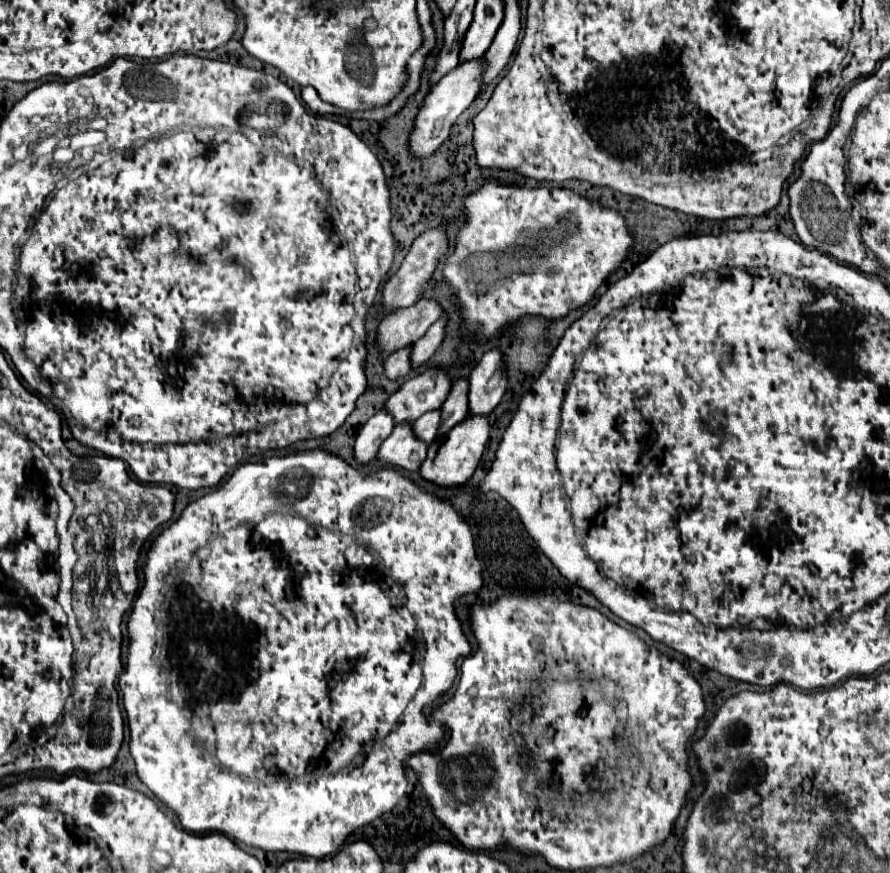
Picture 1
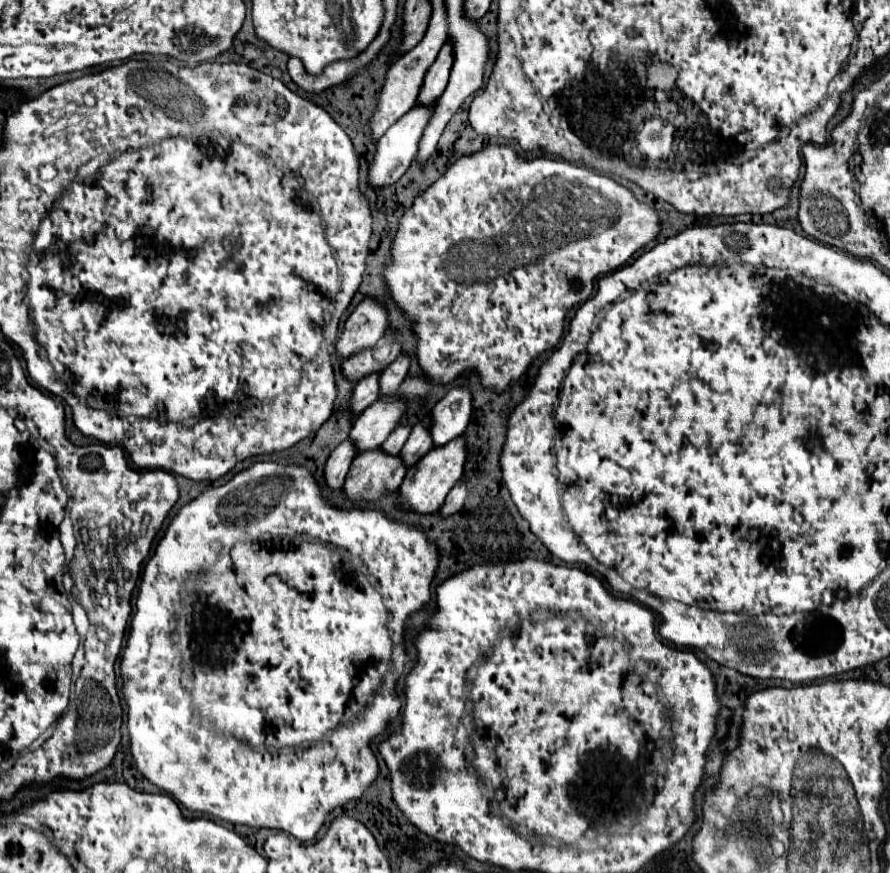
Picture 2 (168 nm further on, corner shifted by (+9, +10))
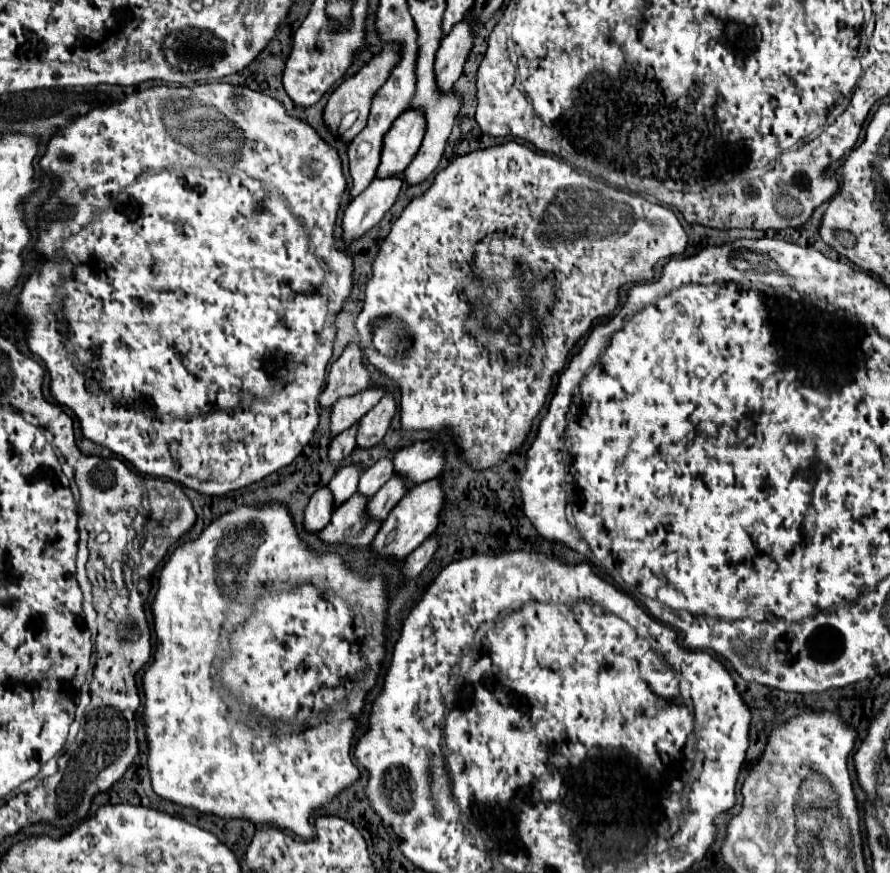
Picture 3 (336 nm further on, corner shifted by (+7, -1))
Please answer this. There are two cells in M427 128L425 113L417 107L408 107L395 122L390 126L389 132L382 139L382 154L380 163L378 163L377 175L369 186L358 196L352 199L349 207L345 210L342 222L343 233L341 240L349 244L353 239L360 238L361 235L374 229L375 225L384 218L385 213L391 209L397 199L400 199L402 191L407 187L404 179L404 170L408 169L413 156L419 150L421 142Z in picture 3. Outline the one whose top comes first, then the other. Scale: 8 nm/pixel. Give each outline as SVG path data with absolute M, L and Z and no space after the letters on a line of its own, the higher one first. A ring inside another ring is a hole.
M408 107L382 139L382 154L376 176L404 175L404 170L408 169L421 146L426 128L425 113L417 107Z
M404 175L392 177L377 177L358 196L352 199L345 210L342 222L343 233L341 240L349 244L353 239L374 229L375 225L384 218L402 191L407 187Z

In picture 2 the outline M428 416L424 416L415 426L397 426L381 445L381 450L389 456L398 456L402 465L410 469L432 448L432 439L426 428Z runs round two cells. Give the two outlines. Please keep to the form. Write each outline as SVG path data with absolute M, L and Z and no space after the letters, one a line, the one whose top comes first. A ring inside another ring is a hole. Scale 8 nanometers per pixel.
M424 416L413 426L405 445L398 453L398 458L406 469L415 466L421 458L433 449L432 439L426 428L427 422L428 416Z
M397 426L391 434L387 437L381 445L381 450L383 450L384 454L389 456L398 456L403 445L405 445L409 434L411 434L412 427L409 426Z

